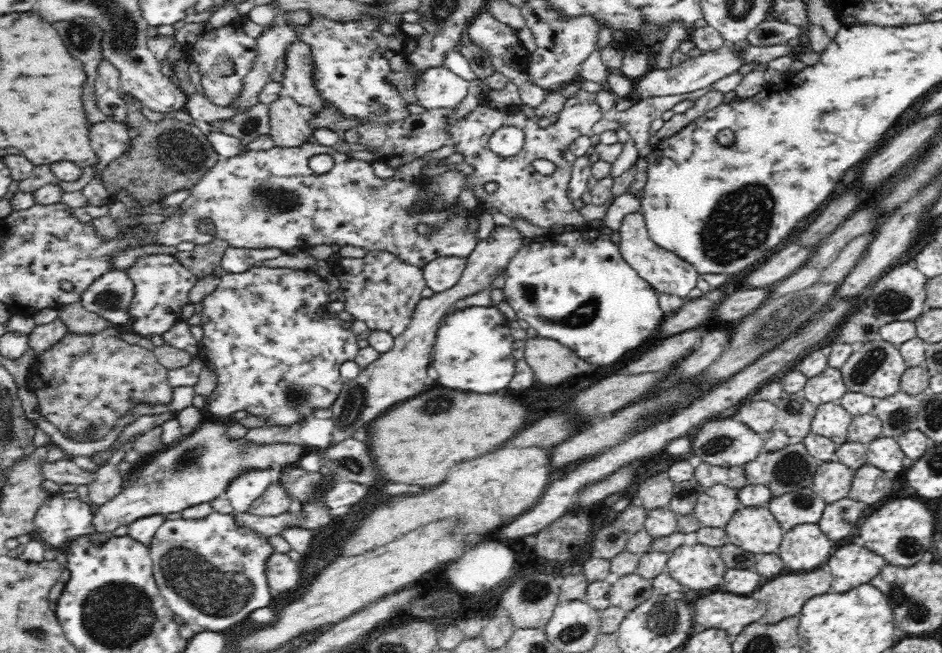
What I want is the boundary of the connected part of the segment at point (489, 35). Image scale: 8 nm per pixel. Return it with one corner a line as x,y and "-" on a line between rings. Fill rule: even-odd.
485,8
475,14
475,17
467,24
464,31
468,41
483,50
484,54
490,59
493,70
504,74
508,78
508,82
512,82
518,88
524,105
535,109
538,104
542,104
548,90
532,81
532,77
528,73
531,53
522,46
518,34
519,30
516,30
516,27
498,20

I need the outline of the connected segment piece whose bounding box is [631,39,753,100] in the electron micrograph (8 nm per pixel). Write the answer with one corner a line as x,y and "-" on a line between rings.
747,39
740,43
724,40
724,44
722,44
719,49
704,51
700,56
687,58
678,66
671,66
667,69
654,69
639,79
631,98
640,100
654,95
678,94
692,92
697,88
706,88
719,79
736,72
736,70
744,64
742,54
752,46
753,45

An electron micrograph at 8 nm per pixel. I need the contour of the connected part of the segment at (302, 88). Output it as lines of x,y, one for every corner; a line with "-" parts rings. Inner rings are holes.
292,44
286,52
286,70
281,80
283,94
300,104
309,117
320,116
329,103
317,87
313,53
308,44

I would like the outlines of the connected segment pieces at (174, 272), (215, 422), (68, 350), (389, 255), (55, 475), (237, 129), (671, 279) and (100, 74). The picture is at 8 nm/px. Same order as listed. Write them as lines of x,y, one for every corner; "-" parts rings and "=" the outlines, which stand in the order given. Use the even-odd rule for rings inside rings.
147,255
140,256
126,273
132,277
134,281
134,298
132,300
132,307
130,313
132,313
131,328
134,332
146,336
152,337
154,335
161,335
163,332
170,330
174,324
181,319
182,307
189,302
189,292
191,288
196,284
197,276
183,264
178,262
172,255
=
213,418
202,421
191,433
180,438
172,448
164,450
148,462
138,478
118,494
116,498
95,508
93,524
98,533
113,533
121,526
127,526
136,520
148,517
172,514
172,512
182,512
186,508
192,508
203,502
212,502
226,493
230,484
240,476
255,471
277,471
284,472
299,464
303,456
303,448
290,441
274,441
271,443
254,442
250,439
230,438
228,436
228,426
233,422
232,419
=
114,328
98,334
67,333
36,357
31,379
34,382
27,382
26,388
34,390
40,414
64,436
81,442
83,430
94,425
96,432
90,440
100,440
116,424
122,424
120,417
134,403
148,399
163,405
172,400
173,389
166,380
167,368
157,361
152,351
129,344
120,335
=
370,250
364,258
340,257
332,267
332,273
340,282
338,292
345,304
346,312
353,315
356,320
366,322
370,330
388,331
393,337
397,337
406,330
412,311
422,298
421,292
426,287
422,268
395,256
392,252
382,250
=
62,460
58,462
45,462
40,465
42,468
42,479
44,481
50,480
54,484
60,484
62,487
65,484
72,485
88,485
94,482
96,472
86,472
70,460
=
258,100
250,108
239,112
232,118
220,122
220,127
211,128
212,131
222,131
238,137
248,144
257,136
270,134
270,108
=
640,212
628,214
622,220
620,226
620,253
626,261
647,283
650,283
658,293
666,293
684,298
692,292
698,284
699,272
686,261
679,259
673,253
664,251
657,244
654,244
647,233
645,220
=
102,59
96,67
94,92
107,121
122,122
127,120
128,106
120,98
118,69
106,59

